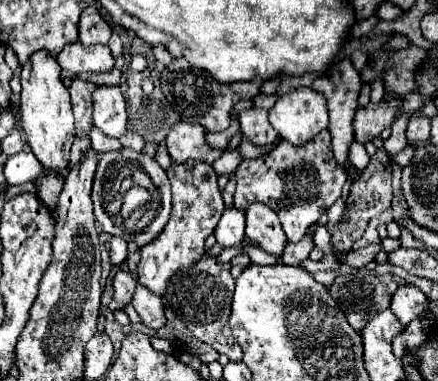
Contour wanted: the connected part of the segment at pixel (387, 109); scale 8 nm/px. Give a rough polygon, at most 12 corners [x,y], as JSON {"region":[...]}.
{"region":[[402,98],[358,108],[354,136],[360,144],[390,128],[402,110]]}

